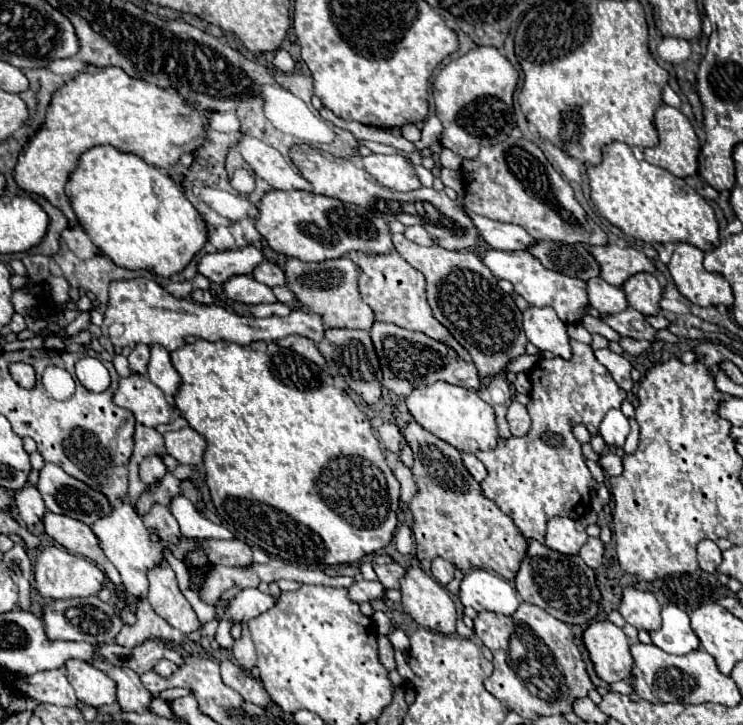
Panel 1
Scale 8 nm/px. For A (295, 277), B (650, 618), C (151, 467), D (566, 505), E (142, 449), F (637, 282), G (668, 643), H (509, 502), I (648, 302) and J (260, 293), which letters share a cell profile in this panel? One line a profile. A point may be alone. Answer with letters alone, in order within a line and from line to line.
A
B
C
D H
E
F I
G
J

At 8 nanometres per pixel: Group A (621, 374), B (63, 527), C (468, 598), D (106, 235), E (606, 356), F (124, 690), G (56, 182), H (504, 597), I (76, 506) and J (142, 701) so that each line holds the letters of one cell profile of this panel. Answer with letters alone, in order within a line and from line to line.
A E
B
C H
D
F J
G
I

